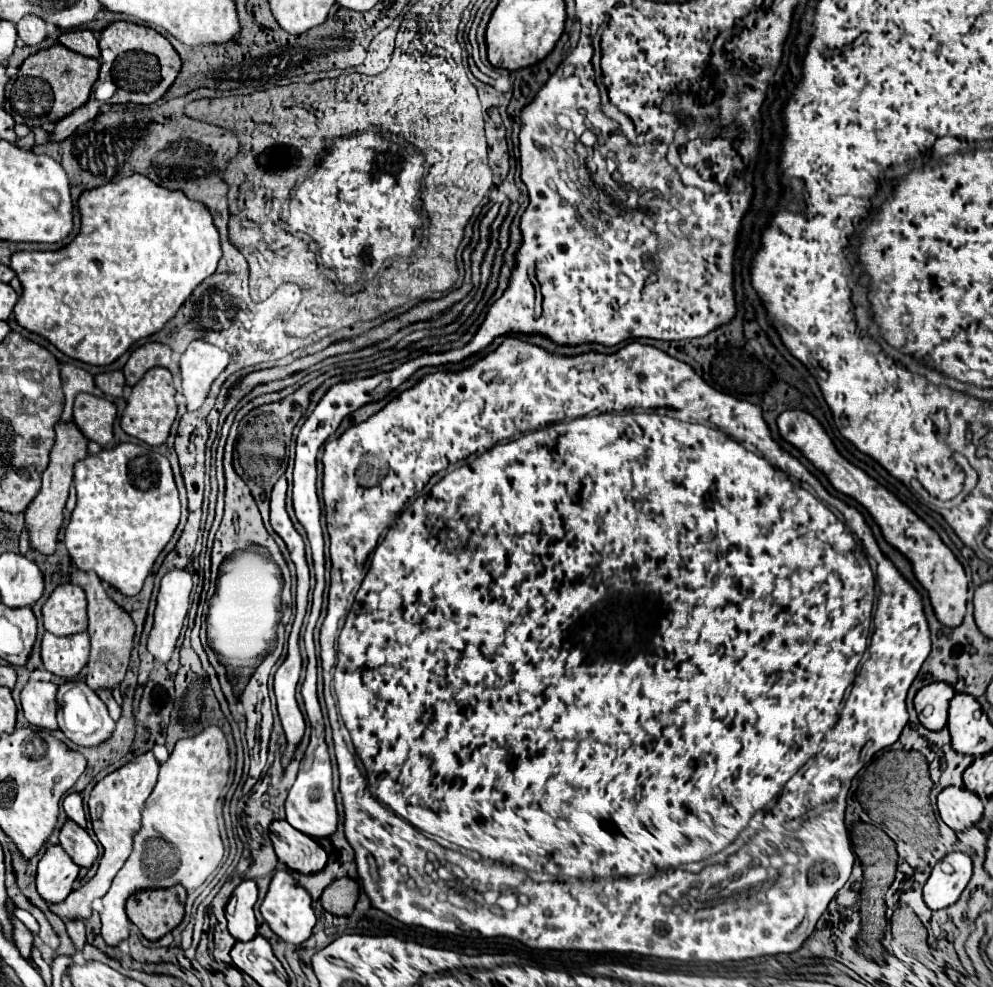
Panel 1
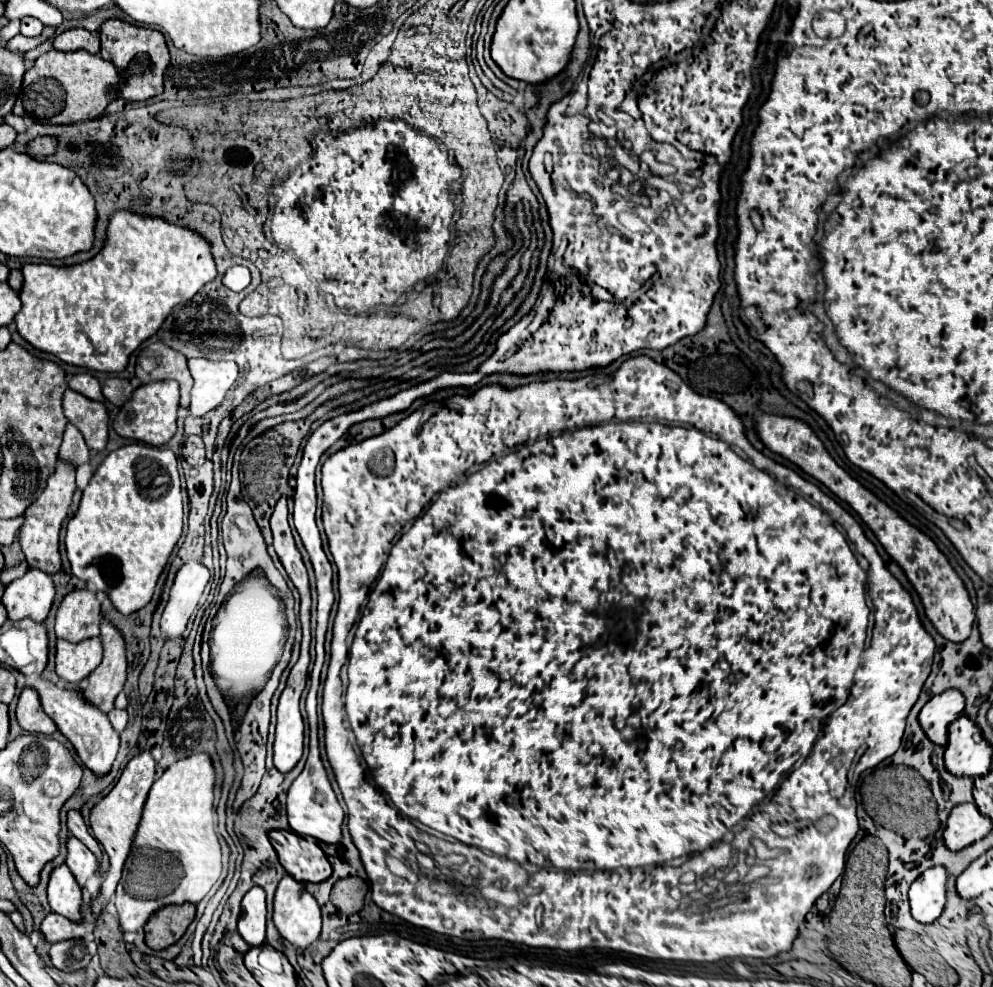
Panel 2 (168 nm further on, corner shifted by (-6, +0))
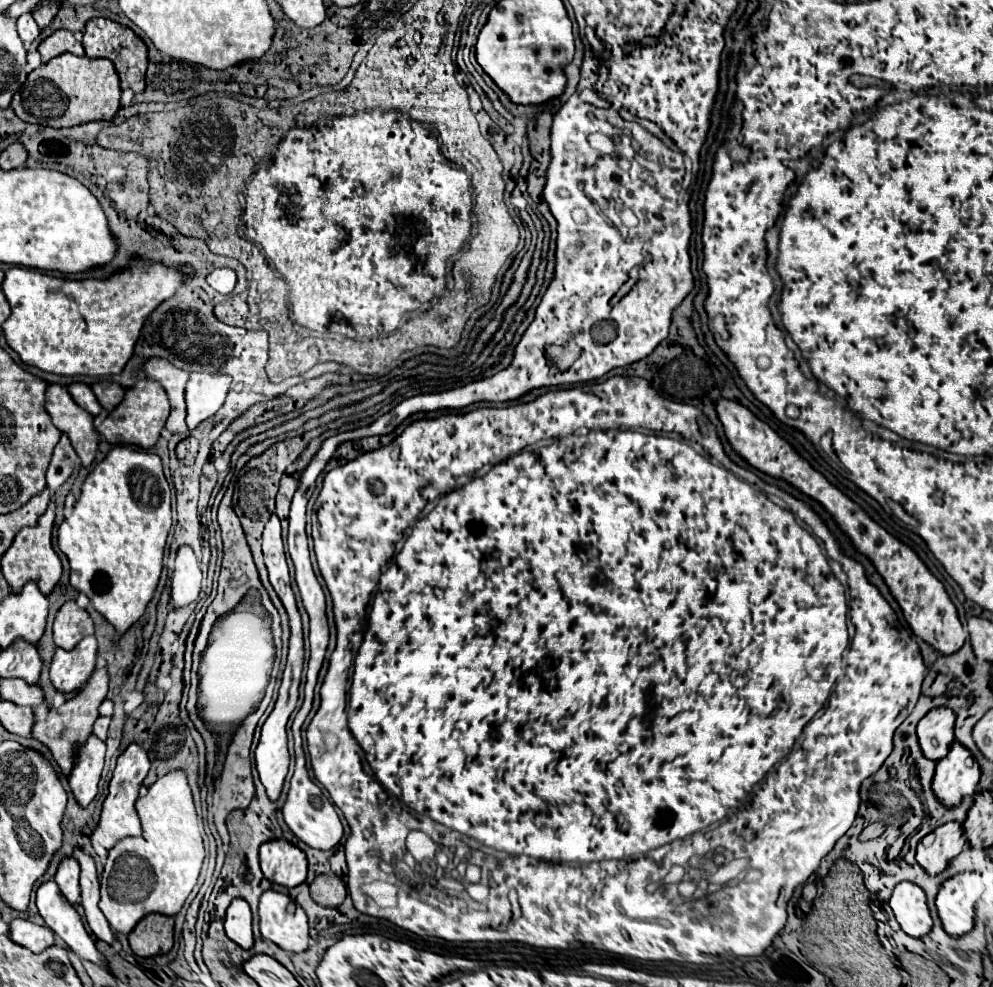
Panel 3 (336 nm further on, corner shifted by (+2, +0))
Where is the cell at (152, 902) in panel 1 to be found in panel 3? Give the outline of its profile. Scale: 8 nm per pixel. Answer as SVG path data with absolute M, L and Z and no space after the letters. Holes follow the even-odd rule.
M152 913L146 915L128 935L130 947L140 957L168 953L174 945L174 917Z

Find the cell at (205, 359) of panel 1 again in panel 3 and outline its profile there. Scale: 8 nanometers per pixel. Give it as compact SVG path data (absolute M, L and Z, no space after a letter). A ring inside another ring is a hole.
M190 371L190 379L186 385L186 407L188 417L186 423L194 429L200 421L212 417L224 403L226 393L230 389L232 377L226 373L200 373Z

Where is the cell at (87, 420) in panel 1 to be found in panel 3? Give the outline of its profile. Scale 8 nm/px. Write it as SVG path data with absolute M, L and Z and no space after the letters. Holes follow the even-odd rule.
M50 385L46 391L46 411L50 413L54 425L68 433L76 453L82 459L82 465L88 467L94 461L98 447L98 433L94 429L94 417L78 407L62 385Z

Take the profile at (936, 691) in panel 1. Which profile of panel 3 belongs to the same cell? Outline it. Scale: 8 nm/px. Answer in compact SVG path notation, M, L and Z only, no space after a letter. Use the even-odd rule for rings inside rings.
M934 707L920 719L916 731L924 757L932 761L942 759L954 741L954 711L948 707Z

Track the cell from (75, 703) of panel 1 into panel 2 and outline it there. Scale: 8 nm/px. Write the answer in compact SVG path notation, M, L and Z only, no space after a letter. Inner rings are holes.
M36 679L34 683L28 683L28 687L32 687L38 695L40 695L40 705L42 711L52 717L52 721L56 723L56 727L60 729L60 733L74 745L80 761L84 767L88 767L96 777L104 777L110 767L112 761L116 759L118 753L118 733L112 729L108 715L102 713L100 709L96 709L94 705L90 705L88 701L82 699L82 695L74 689L60 689L50 681L44 679Z

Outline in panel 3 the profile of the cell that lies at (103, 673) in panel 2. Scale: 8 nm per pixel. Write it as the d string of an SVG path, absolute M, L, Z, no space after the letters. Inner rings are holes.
M96 667L88 679L88 683L84 685L84 689L80 689L72 699L68 699L64 705L60 705L58 709L50 709L48 717L42 721L36 721L34 727L34 737L38 741L42 741L44 745L48 745L48 749L52 751L56 763L60 765L60 769L64 771L64 775L70 773L72 769L72 757L74 751L80 743L84 743L84 737L88 737L92 733L92 725L94 721L100 717L98 707L102 705L102 701L106 699L108 693L108 683L110 683L110 675L106 671L106 667Z

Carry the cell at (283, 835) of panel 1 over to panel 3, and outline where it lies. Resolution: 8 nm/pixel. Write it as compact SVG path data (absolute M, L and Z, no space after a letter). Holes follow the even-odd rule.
M272 839L260 847L260 867L270 883L296 887L308 877L308 859L286 839Z

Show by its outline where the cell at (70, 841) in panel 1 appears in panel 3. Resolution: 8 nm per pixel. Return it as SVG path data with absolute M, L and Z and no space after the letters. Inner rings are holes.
M64 857L56 875L54 875L54 881L58 883L62 895L74 905L80 901L80 885L78 885L78 875L80 875L80 865L76 863L74 857Z

